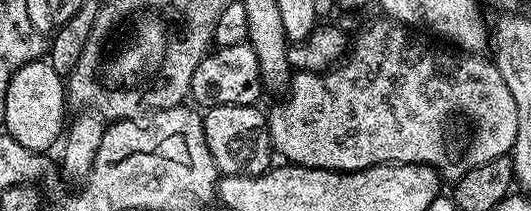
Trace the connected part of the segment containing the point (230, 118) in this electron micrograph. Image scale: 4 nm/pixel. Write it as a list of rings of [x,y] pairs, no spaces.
[[[219,105],[204,112],[201,124],[207,149],[211,149],[211,157],[221,175],[262,175],[274,162],[269,121],[266,112],[259,108],[257,105]]]

